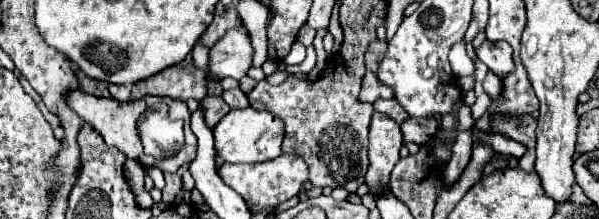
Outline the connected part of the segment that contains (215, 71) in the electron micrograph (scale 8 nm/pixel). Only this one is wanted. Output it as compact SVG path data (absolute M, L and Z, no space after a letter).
M246 26L230 28L210 50L208 76L216 82L224 78L244 78L252 66L252 40Z

